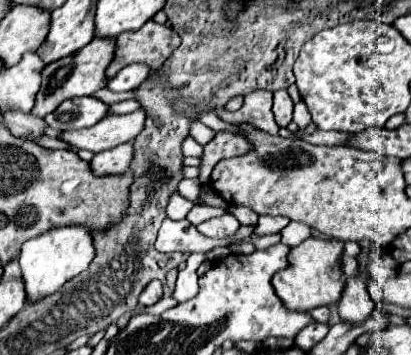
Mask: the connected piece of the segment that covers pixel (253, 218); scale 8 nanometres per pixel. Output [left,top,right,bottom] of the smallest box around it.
[228,205,258,225]

